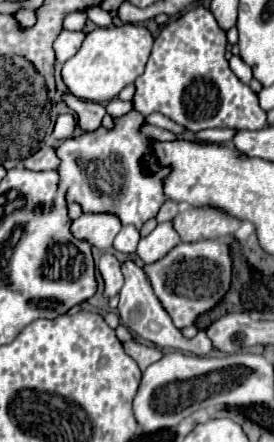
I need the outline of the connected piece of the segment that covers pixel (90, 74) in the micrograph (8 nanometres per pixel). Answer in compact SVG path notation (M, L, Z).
M120 25L120 27L96 27L92 33L86 33L86 39L78 53L62 65L62 81L78 99L94 101L106 105L110 99L116 99L118 93L136 81L144 73L146 61L152 51L152 35L142 25Z

